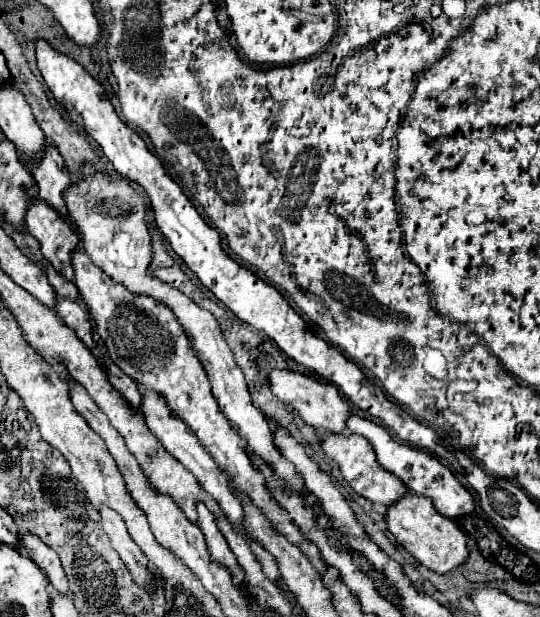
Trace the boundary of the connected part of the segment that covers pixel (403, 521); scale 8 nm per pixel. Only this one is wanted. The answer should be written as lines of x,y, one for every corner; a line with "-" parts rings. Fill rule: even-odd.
406,494
400,502
388,508
388,530
396,536
396,540
426,568
434,570
436,574
446,574
468,560
468,544
464,532
458,524
450,518
438,514
430,502
430,498

